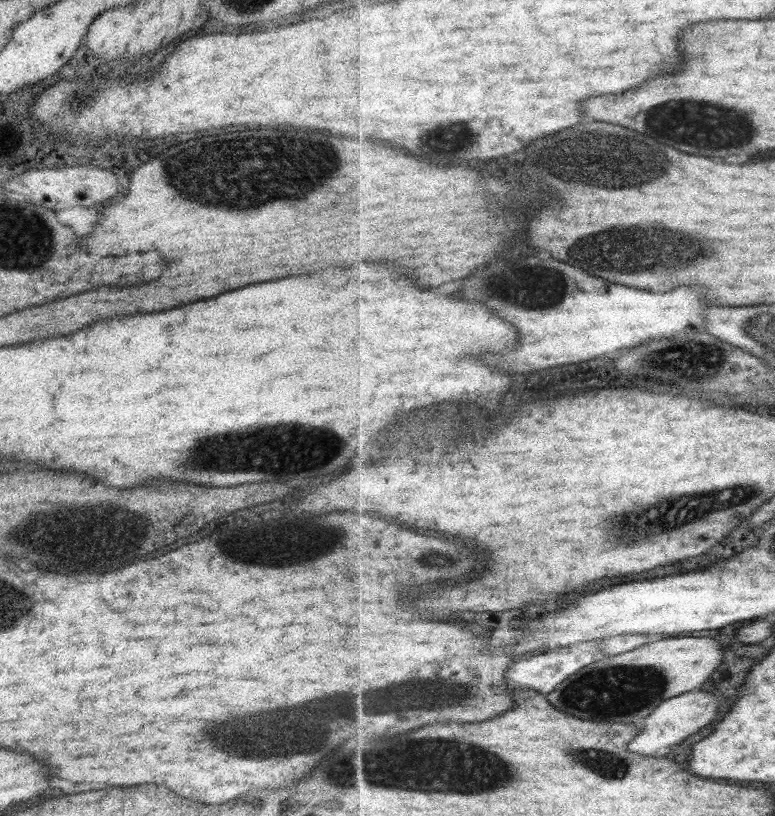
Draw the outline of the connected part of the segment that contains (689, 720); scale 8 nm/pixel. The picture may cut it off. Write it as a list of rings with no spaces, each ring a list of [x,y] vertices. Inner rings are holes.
[[[689,692],[683,696],[670,698],[662,702],[655,712],[651,712],[650,716],[645,718],[644,724],[641,725],[641,734],[628,744],[628,750],[637,754],[657,756],[657,752],[665,750],[667,746],[681,744],[687,736],[709,726],[717,718],[717,714],[725,702],[727,702],[727,698],[723,694],[711,694],[711,692]]]

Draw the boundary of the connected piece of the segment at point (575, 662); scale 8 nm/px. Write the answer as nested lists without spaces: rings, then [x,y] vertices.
[[[603,639],[591,640],[587,642],[578,642],[573,646],[563,646],[563,648],[555,648],[547,650],[547,654],[539,654],[539,656],[533,656],[529,660],[521,660],[517,662],[509,674],[507,674],[507,680],[511,678],[513,684],[519,684],[521,686],[530,686],[533,690],[543,692],[543,694],[551,694],[553,690],[557,690],[557,686],[561,682],[567,680],[569,676],[573,676],[575,672],[579,672],[582,668],[589,666],[599,660],[605,658],[605,653],[601,651],[601,642]]]

